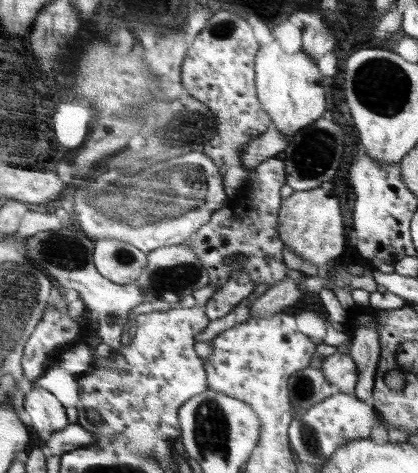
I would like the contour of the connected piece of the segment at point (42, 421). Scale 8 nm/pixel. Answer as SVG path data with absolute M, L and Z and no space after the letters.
M35 386L26 396L25 408L32 417L30 423L39 434L48 432L54 435L70 426L67 408L53 392Z

